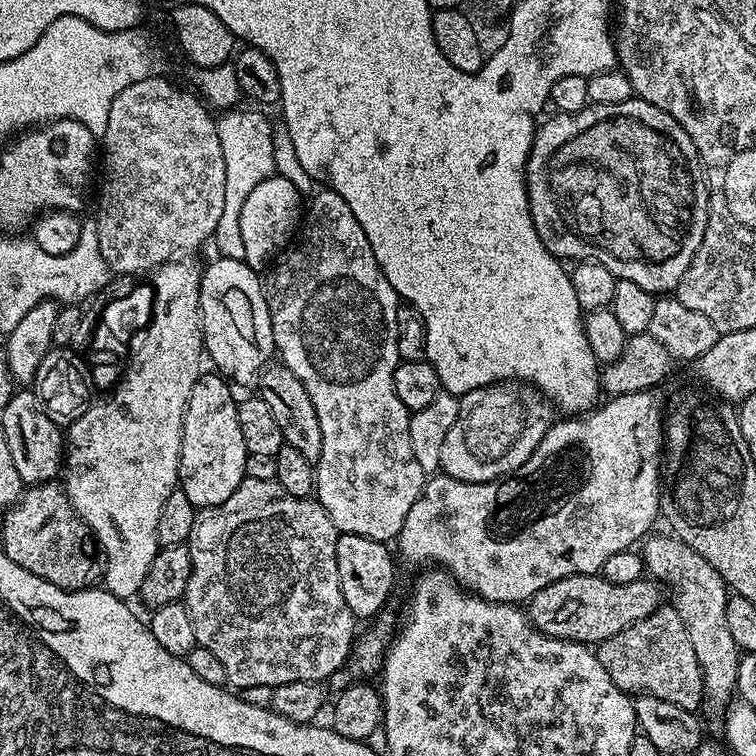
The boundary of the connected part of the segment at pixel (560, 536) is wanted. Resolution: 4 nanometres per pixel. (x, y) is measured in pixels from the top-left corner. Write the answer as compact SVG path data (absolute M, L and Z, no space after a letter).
M649 390L614 396L605 399L599 407L587 414L580 414L575 418L560 418L564 420L557 419L542 438L542 442L538 442L534 454L530 454L530 458L526 458L526 462L518 466L518 470L499 476L497 480L467 484L443 474L425 479L424 489L418 502L410 506L410 514L406 514L406 522L402 522L402 530L398 537L401 554L412 564L435 566L437 569L449 572L463 588L473 592L475 596L499 604L519 605L521 602L527 602L534 594L538 594L538 590L542 590L542 586L550 586L550 582L558 582L558 578L578 574L591 576L599 573L604 567L606 558L639 545L653 531L652 523L655 522L656 516L658 520L661 515L662 445L666 435L666 412L665 409L660 409L660 400L656 394L655 391Z

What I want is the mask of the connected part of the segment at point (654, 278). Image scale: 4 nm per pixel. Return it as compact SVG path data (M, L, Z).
M639 98L618 102L618 106L592 104L580 112L552 114L545 124L543 121L537 127L536 137L532 140L532 149L528 155L528 165L524 168L524 181L528 187L528 209L532 221L542 242L551 250L553 256L564 262L593 260L595 264L606 266L606 270L610 270L610 274L614 274L617 280L638 282L642 290L653 294L668 294L676 289L698 246L702 246L702 238L706 234L708 182L704 175L704 165L700 162L700 151L694 146L690 134L686 134L686 130L677 120L658 110L658 106Z

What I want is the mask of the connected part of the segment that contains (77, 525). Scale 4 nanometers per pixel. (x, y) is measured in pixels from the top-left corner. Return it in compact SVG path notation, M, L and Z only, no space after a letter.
M59 483L31 485L3 516L2 551L8 555L10 562L59 588L79 590L89 583L94 536Z

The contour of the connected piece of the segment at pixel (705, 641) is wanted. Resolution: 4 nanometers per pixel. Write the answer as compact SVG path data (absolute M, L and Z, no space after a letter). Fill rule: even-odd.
M674 534L656 535L649 535L642 544L647 575L659 578L665 585L668 583L672 587L671 607L676 609L678 618L682 618L686 634L690 634L694 654L698 654L698 666L704 675L706 709L712 716L723 717L737 695L738 662L742 655L741 648L734 642L734 634L730 634L730 622L726 622L730 589L718 570L710 566L710 562L706 562L698 550L686 546L686 542Z

